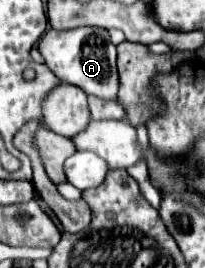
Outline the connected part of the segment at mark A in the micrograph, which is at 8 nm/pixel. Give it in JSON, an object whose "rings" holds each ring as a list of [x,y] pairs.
{"rings":[[[77,27],[69,31],[49,29],[39,41],[39,53],[45,65],[55,73],[61,83],[77,85],[87,95],[97,95],[101,99],[117,99],[119,75],[117,75],[117,53],[109,39],[109,31],[99,27]]]}

